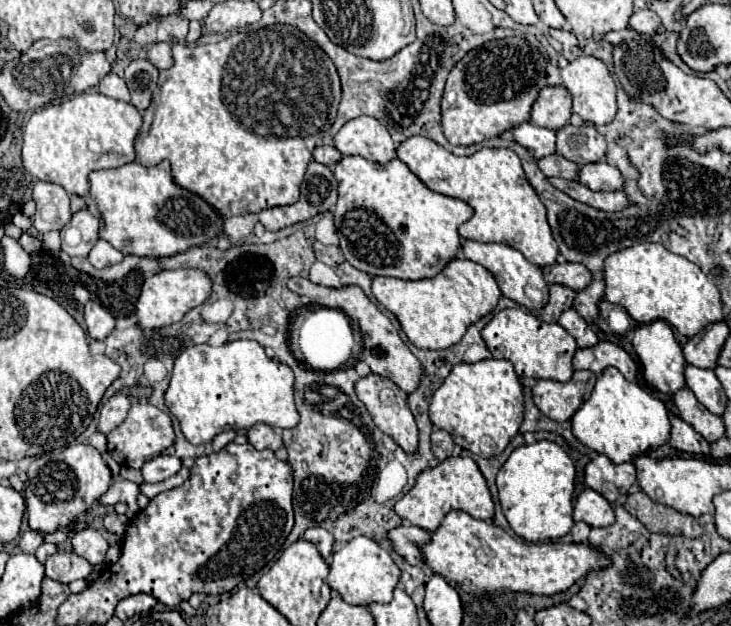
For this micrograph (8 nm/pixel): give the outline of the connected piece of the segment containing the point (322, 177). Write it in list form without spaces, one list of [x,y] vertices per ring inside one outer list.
[[[311,161],[301,185],[301,197],[287,207],[271,207],[259,213],[259,221],[269,231],[277,231],[299,221],[311,219],[325,211],[333,211],[337,201],[337,179],[333,171],[317,161]]]

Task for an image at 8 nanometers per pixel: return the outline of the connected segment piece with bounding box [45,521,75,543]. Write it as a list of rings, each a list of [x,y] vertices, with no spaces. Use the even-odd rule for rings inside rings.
[[[75,521],[69,523],[69,525],[63,527],[63,529],[57,529],[55,533],[47,533],[47,535],[45,535],[45,541],[51,541],[51,543],[63,543],[63,541],[73,533],[73,527],[75,527]]]

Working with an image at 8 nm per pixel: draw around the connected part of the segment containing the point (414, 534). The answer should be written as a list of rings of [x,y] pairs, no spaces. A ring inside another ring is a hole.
[[[401,523],[397,529],[389,531],[389,539],[393,543],[393,549],[405,557],[411,565],[421,567],[423,565],[423,553],[419,545],[425,545],[431,541],[431,533],[425,529],[419,529],[411,523]]]

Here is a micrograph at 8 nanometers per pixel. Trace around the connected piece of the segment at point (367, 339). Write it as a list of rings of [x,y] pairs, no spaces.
[[[293,277],[287,281],[287,287],[297,293],[297,295],[307,295],[315,303],[331,309],[341,309],[345,315],[349,315],[353,321],[357,321],[359,331],[363,335],[363,355],[361,359],[371,367],[373,373],[391,379],[401,391],[413,393],[419,387],[419,381],[423,379],[423,365],[421,361],[407,349],[407,345],[401,341],[399,331],[393,327],[391,319],[385,317],[375,303],[367,299],[367,295],[359,287],[343,287],[343,289],[329,289],[311,283],[309,279],[303,277]]]

